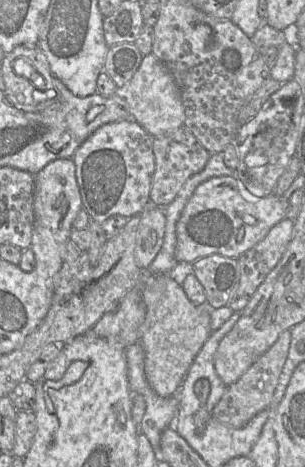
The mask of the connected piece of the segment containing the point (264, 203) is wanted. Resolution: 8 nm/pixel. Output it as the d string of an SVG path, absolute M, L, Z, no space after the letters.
M236 176L212 177L197 186L177 221L176 259L193 263L212 254L237 259L286 218L286 209L287 200L275 194L257 197Z

